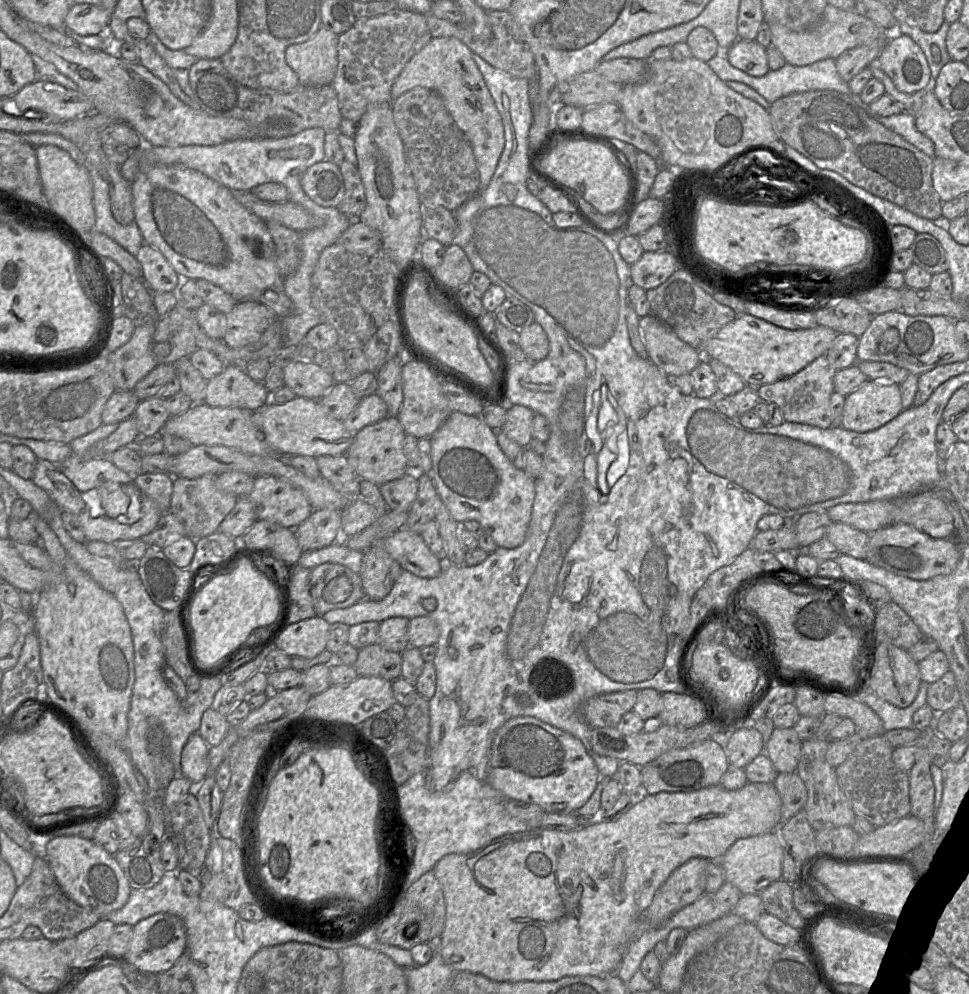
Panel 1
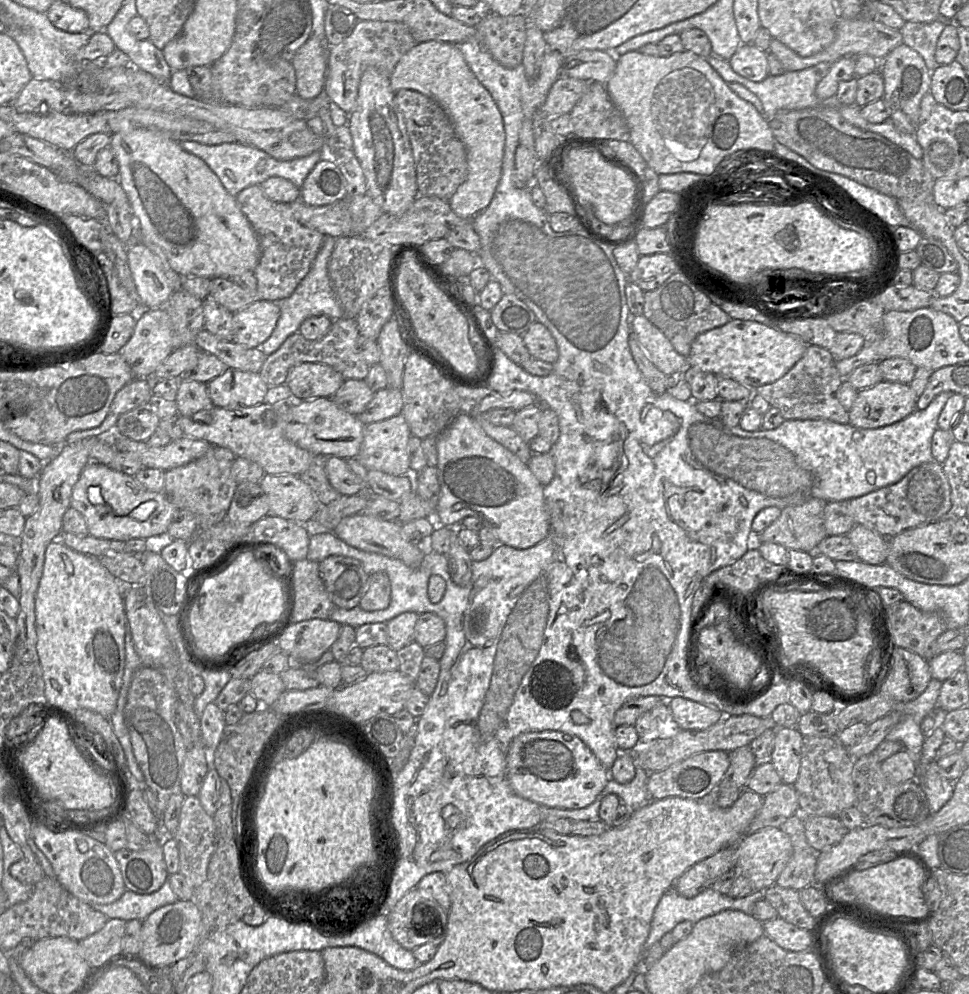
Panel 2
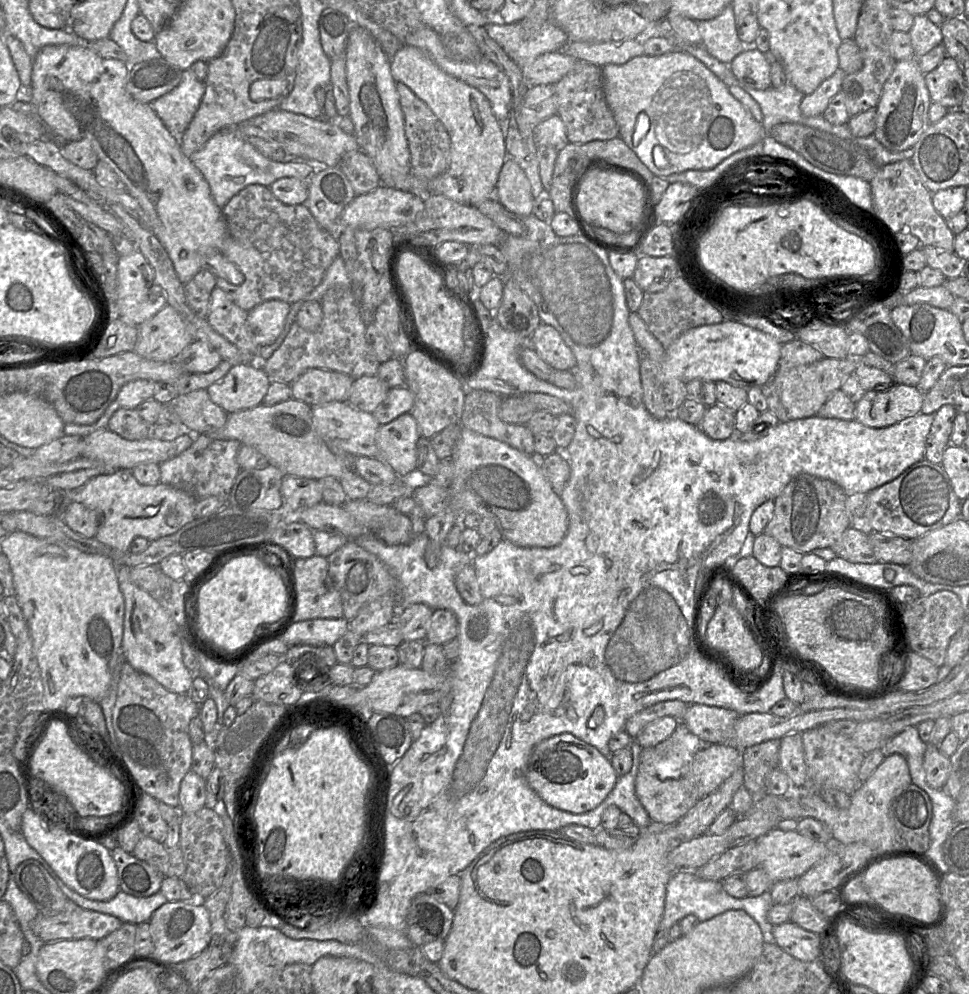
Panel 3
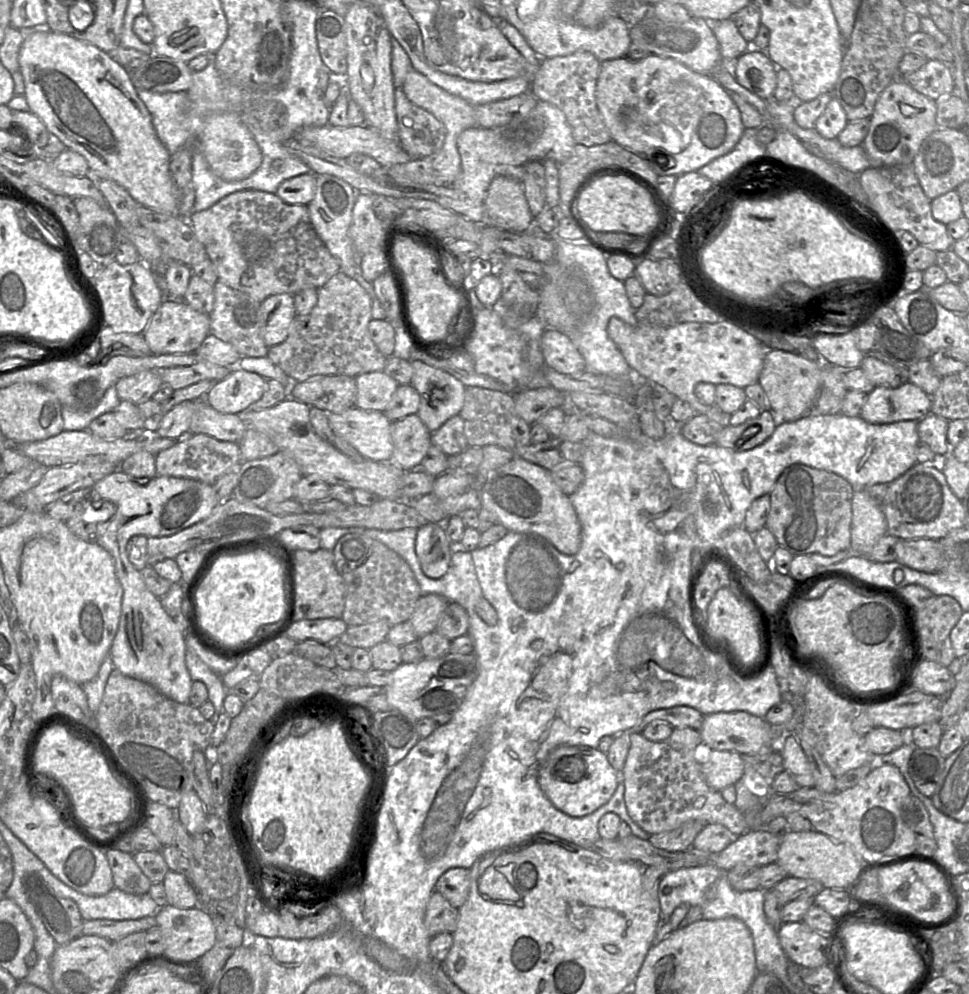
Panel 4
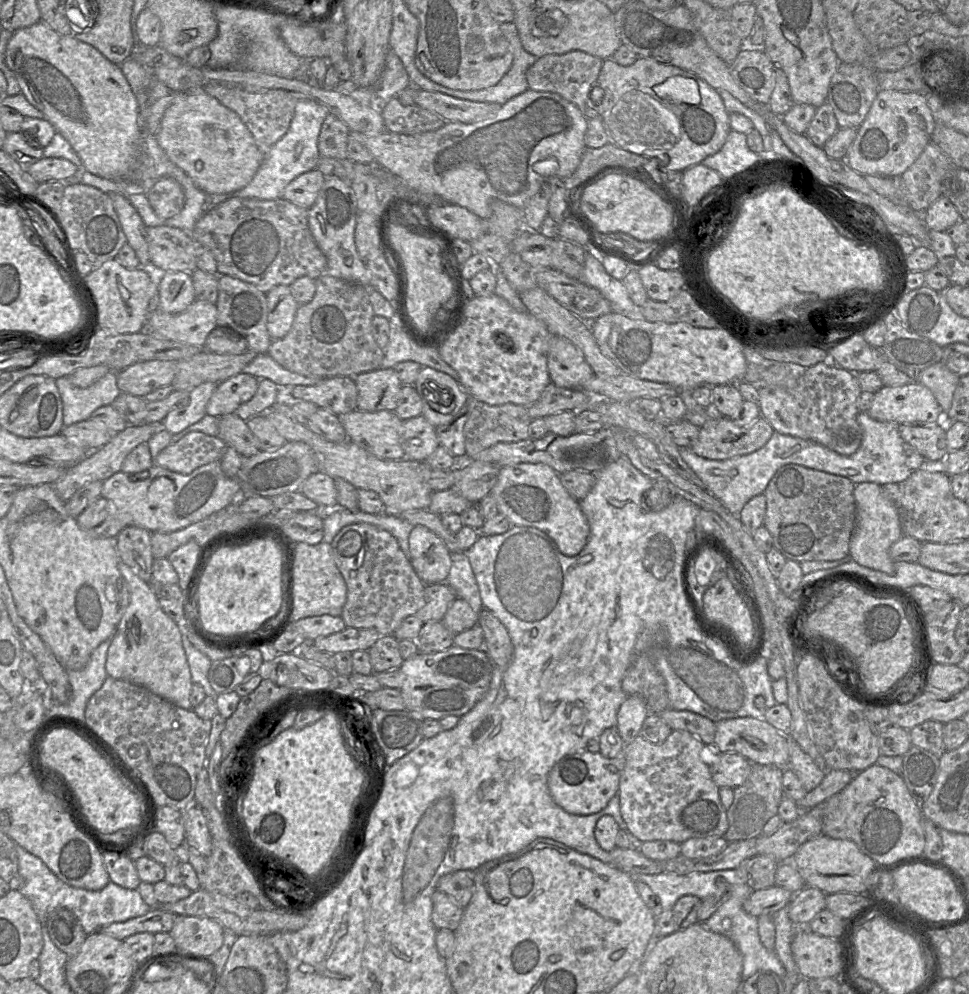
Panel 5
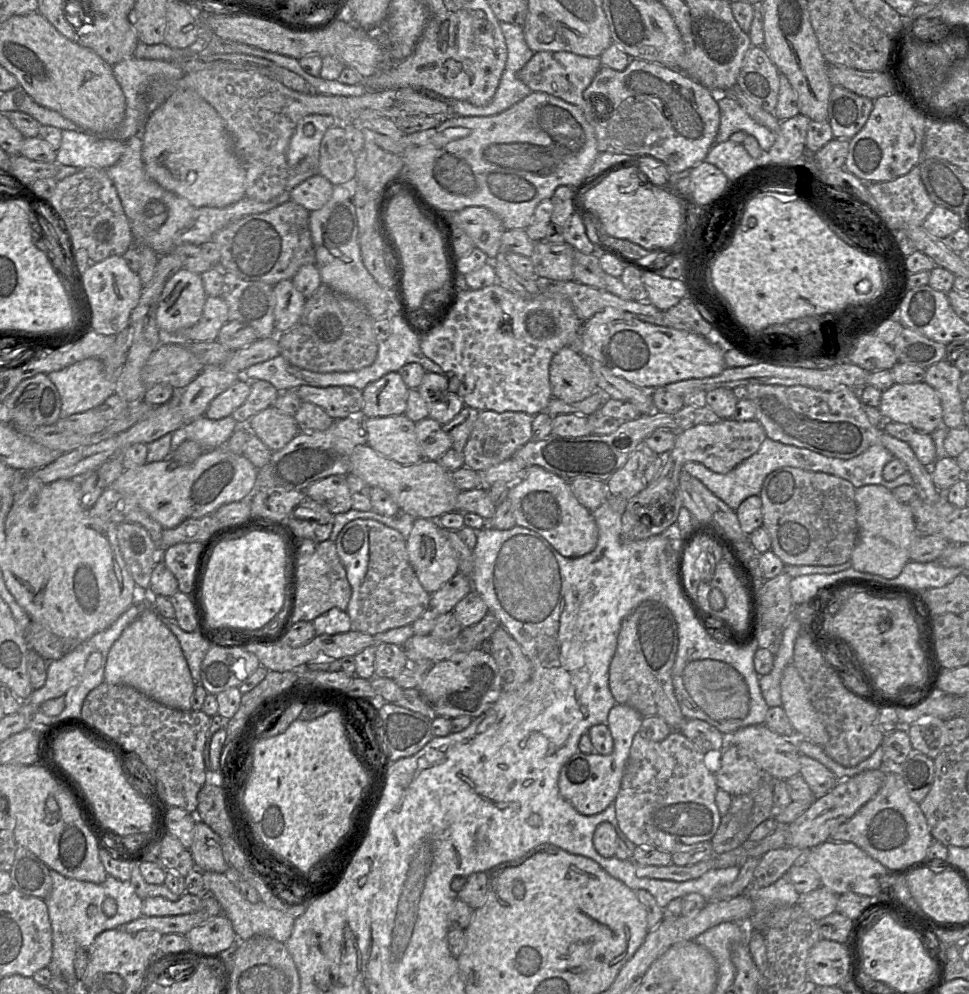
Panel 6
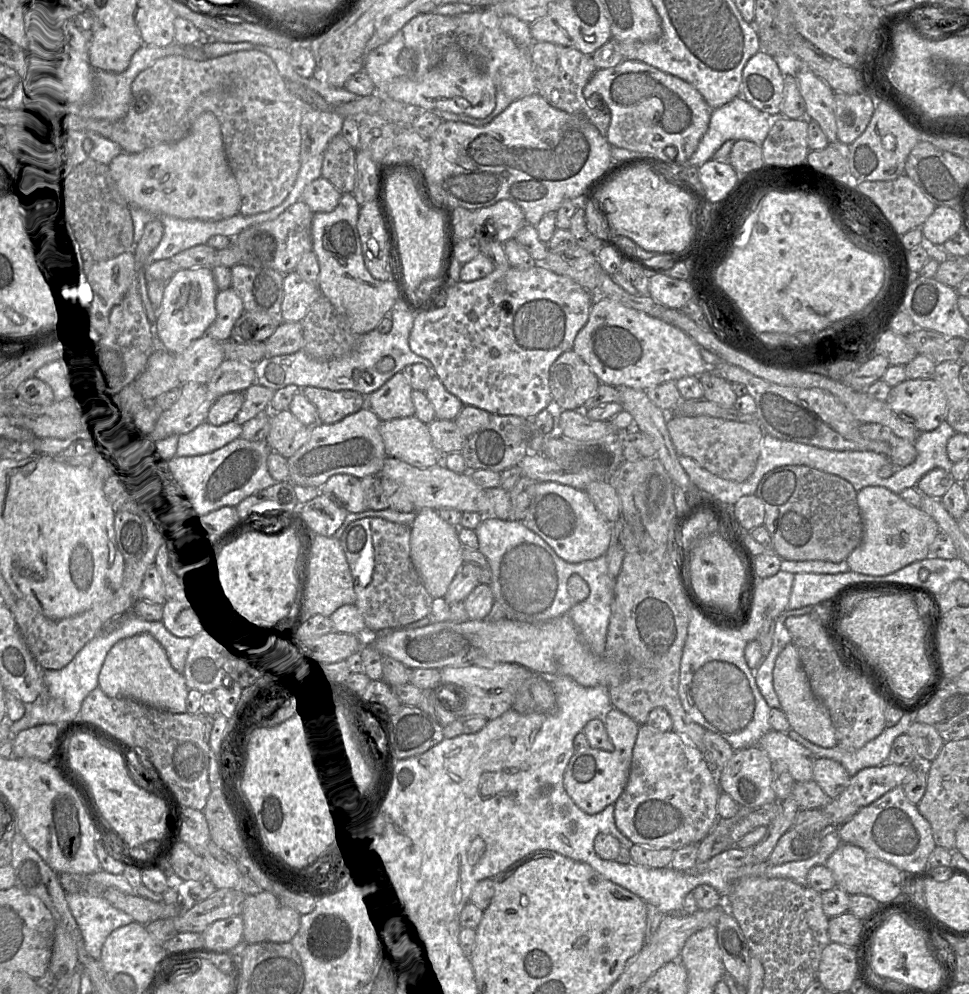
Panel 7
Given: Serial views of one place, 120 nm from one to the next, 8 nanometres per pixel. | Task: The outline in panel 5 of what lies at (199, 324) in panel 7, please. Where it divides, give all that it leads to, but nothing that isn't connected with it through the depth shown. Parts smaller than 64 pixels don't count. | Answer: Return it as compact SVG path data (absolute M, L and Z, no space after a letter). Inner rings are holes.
M166 271L159 274L159 309L171 314L186 310L195 300L191 273Z

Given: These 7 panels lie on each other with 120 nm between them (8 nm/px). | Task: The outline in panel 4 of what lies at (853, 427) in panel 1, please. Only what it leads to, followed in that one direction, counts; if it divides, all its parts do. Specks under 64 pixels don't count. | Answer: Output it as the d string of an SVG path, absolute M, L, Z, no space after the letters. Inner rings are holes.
M911 382L898 387L877 386L866 395L860 417L870 424L889 424L899 421L920 421L931 412L931 396Z

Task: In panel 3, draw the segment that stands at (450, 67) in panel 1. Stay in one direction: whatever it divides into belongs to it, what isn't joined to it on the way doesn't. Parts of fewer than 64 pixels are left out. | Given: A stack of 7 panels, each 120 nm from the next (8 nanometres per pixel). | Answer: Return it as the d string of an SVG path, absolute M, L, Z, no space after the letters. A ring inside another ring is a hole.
M405 44L402 45L402 47L397 51L397 53L391 59L390 71L391 71L391 75L392 75L393 79L396 82L401 82L404 85L406 85L418 98L420 98L432 110L432 112L435 114L435 116L442 122L442 124L444 125L444 127L447 130L449 137L450 137L450 164L449 164L449 167L447 168L447 170L443 174L441 174L433 179L430 179L430 180L421 179L421 178L415 176L411 172L411 167L410 167L410 173L407 176L401 176L401 177L397 177L395 179L394 188L398 189L398 190L402 190L402 191L418 192L420 194L443 195L457 203L460 203L463 205L474 206L476 208L478 208L478 205L481 204L482 202L495 197L495 187L497 184L499 173L500 173L501 168L502 168L506 158L508 157L508 155L506 152L504 125L501 122L499 122L499 120L493 114L490 102L485 97L485 95L483 93L481 93L478 89L476 89L476 88L466 84L465 82L444 72L441 68L439 68L434 63L434 61L429 56L427 56L420 49L413 47L413 46L408 46Z

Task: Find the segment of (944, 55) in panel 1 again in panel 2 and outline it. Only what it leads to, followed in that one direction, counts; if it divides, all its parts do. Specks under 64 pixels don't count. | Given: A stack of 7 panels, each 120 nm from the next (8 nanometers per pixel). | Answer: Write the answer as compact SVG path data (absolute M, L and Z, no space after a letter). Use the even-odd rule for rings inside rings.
M938 20L930 23L906 21L899 30L902 35L902 42L923 58L930 75L940 66L935 61L934 54L937 41L944 27L944 23Z

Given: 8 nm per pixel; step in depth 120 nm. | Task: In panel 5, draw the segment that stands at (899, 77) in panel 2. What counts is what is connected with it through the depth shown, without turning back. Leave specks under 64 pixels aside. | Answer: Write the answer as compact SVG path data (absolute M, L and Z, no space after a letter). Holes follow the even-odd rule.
M881 90L848 149L847 164L862 175L896 177L921 155L936 126L936 117L924 94Z

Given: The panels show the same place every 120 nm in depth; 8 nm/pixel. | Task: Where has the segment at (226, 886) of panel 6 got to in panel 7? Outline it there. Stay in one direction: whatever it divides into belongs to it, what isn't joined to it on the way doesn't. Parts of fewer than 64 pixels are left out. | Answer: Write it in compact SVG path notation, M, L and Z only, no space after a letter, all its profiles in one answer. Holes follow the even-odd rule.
M267 891L246 895L241 916L243 940L248 944L290 942L300 928L301 915Z

